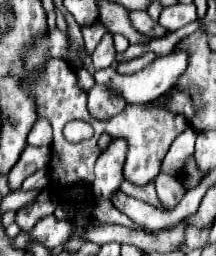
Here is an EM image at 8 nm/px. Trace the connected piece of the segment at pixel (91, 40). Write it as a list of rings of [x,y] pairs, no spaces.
[[[96,21],[87,27],[82,27],[82,35],[87,54],[91,55],[93,53],[101,41],[102,35],[105,35],[107,31],[108,30],[104,29],[104,25],[102,25],[100,21]]]

